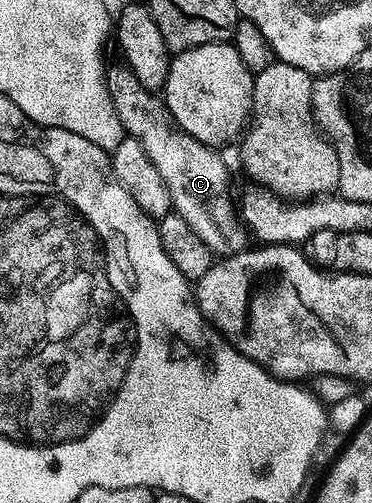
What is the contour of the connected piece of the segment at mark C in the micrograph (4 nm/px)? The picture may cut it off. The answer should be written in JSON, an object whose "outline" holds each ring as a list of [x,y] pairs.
{"outline":[[[127,65],[119,66],[109,66],[105,70],[104,76],[106,77],[106,89],[110,93],[110,101],[114,101],[114,113],[118,113],[118,121],[122,121],[125,136],[129,139],[137,139],[146,149],[146,153],[154,161],[154,167],[158,169],[158,173],[162,173],[162,177],[170,189],[172,211],[183,217],[187,224],[194,229],[194,233],[198,233],[198,237],[202,237],[205,248],[209,252],[217,251],[217,256],[220,257],[235,255],[245,246],[246,235],[238,224],[238,215],[233,204],[232,207],[229,204],[228,167],[220,160],[221,152],[190,137],[190,133],[186,133],[178,125],[178,121],[174,121],[163,98],[157,92],[146,89],[146,85],[142,85],[142,81],[138,81],[138,77],[134,77],[134,73]]]}

